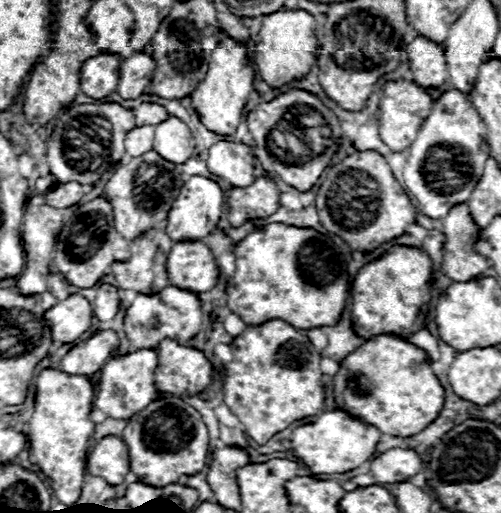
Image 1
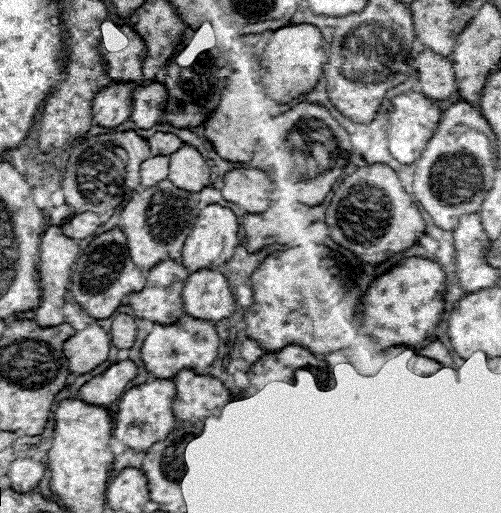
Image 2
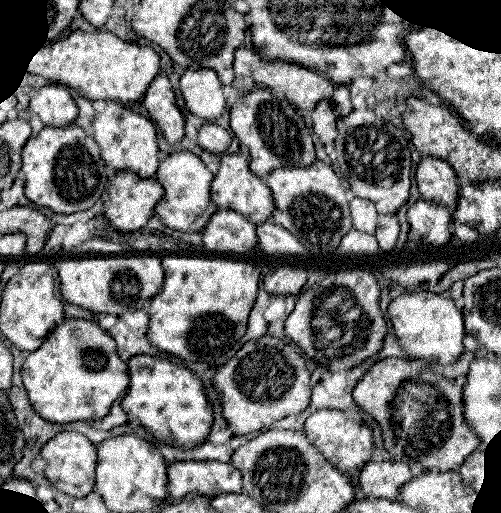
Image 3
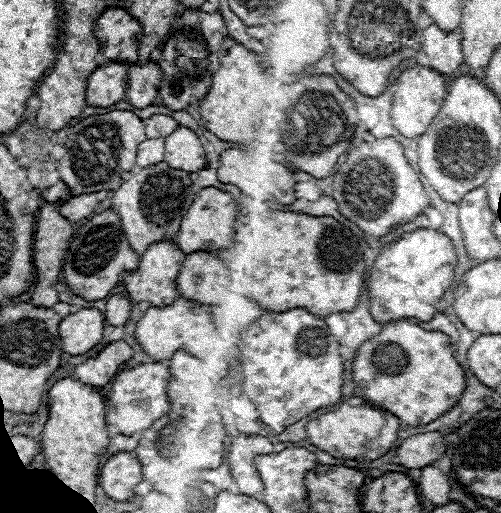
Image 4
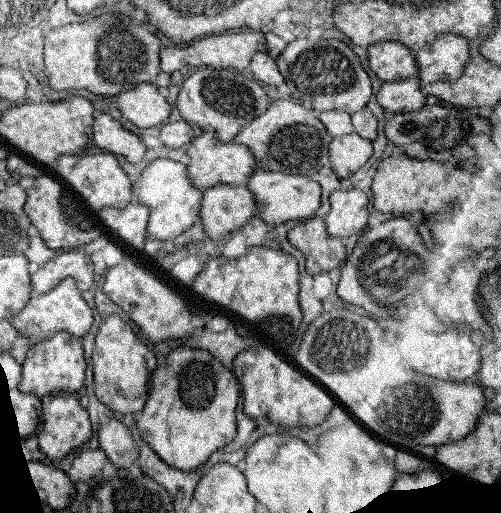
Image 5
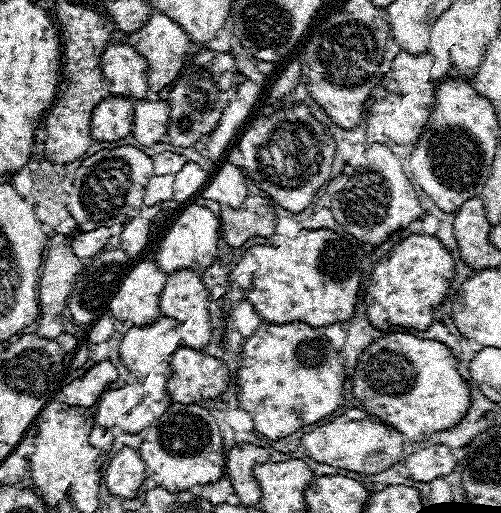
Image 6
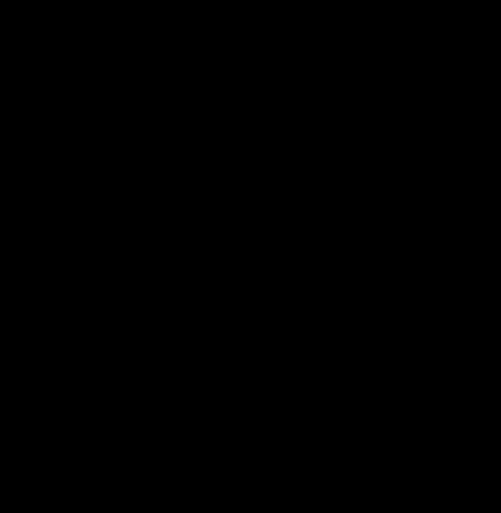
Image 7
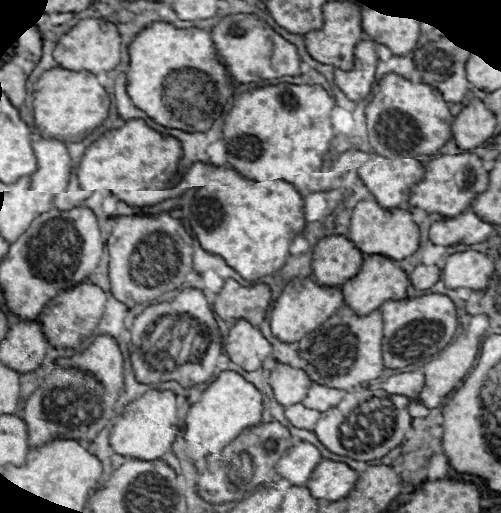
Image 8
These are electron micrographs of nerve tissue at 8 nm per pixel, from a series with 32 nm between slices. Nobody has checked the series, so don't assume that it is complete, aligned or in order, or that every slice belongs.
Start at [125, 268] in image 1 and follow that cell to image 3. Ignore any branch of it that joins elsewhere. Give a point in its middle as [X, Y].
[234, 187]

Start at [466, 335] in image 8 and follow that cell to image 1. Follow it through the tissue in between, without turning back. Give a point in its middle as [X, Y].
[42, 225]

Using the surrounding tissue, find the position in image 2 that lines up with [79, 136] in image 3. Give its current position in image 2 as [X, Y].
[152, 463]

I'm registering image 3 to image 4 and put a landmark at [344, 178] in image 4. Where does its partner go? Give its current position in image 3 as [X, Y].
[280, 350]

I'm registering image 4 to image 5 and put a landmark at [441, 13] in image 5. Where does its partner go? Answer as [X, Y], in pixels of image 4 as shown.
[74, 25]

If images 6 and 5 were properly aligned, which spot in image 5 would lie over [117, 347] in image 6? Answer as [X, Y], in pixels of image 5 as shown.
[160, 156]

